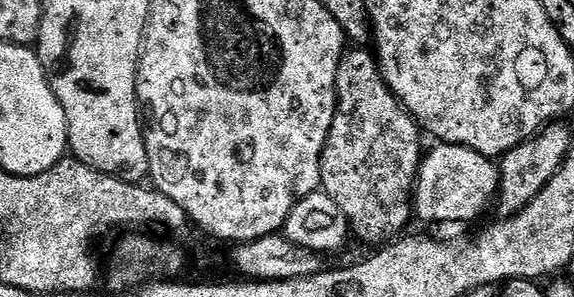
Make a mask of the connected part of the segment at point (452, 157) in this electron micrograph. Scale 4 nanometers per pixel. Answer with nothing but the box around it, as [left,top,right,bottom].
[413,144,499,224]

